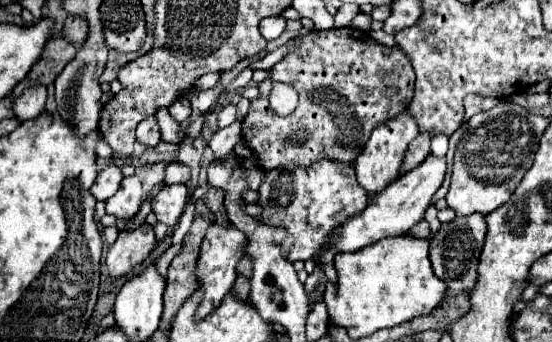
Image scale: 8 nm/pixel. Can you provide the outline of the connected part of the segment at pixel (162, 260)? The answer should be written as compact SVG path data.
M183 244L172 245L158 260L157 267L160 275L167 276L168 267L171 260L183 249Z

